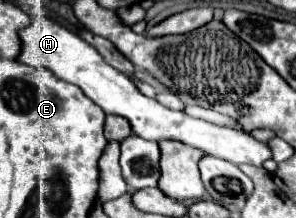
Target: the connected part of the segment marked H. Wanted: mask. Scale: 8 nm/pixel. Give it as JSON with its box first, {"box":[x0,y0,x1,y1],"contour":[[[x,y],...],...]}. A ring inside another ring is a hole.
{"box":[19,16,271,166],"contour":[[[35,16],[31,26],[19,32],[19,38],[23,42],[23,52],[19,56],[19,62],[27,66],[45,66],[49,68],[57,78],[75,84],[83,90],[83,94],[93,100],[105,114],[117,114],[129,120],[133,132],[145,140],[161,142],[161,140],[175,140],[183,142],[187,146],[199,148],[209,156],[223,158],[233,164],[251,164],[251,166],[261,166],[265,160],[271,158],[271,150],[267,144],[257,142],[251,138],[247,132],[237,132],[233,128],[223,128],[215,126],[205,120],[191,118],[185,112],[175,112],[171,108],[165,108],[159,104],[155,98],[147,98],[139,92],[135,82],[121,74],[119,70],[111,68],[103,56],[87,44],[81,36],[71,34],[67,28],[61,24],[53,22],[47,16]]]}

